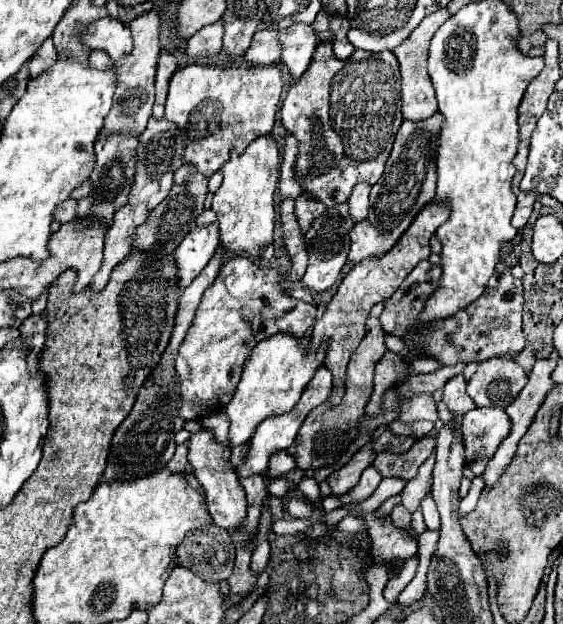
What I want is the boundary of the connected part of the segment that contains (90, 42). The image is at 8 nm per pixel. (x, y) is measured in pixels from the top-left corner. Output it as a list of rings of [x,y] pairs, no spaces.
[[[105,16],[101,20],[85,24],[79,38],[89,48],[105,50],[115,62],[121,60],[127,54],[127,50],[131,50],[131,32],[129,32],[129,28],[123,26],[113,16]]]

